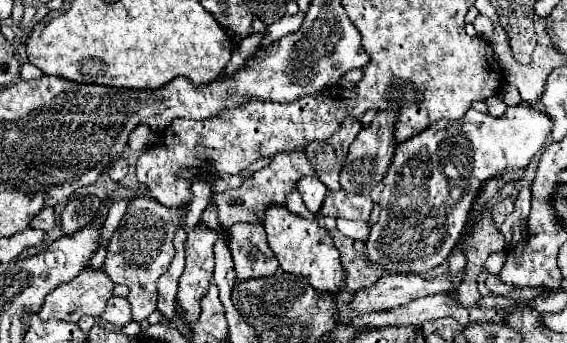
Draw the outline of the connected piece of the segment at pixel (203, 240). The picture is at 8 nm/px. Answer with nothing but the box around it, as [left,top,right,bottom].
[178,223,216,321]

